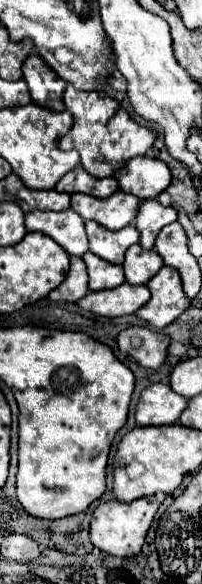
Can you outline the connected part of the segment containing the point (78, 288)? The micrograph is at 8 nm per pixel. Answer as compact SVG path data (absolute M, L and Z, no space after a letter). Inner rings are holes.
M71 257L71 267L65 281L49 293L51 301L69 301L77 303L81 297L89 293L87 287L87 269L81 257Z

